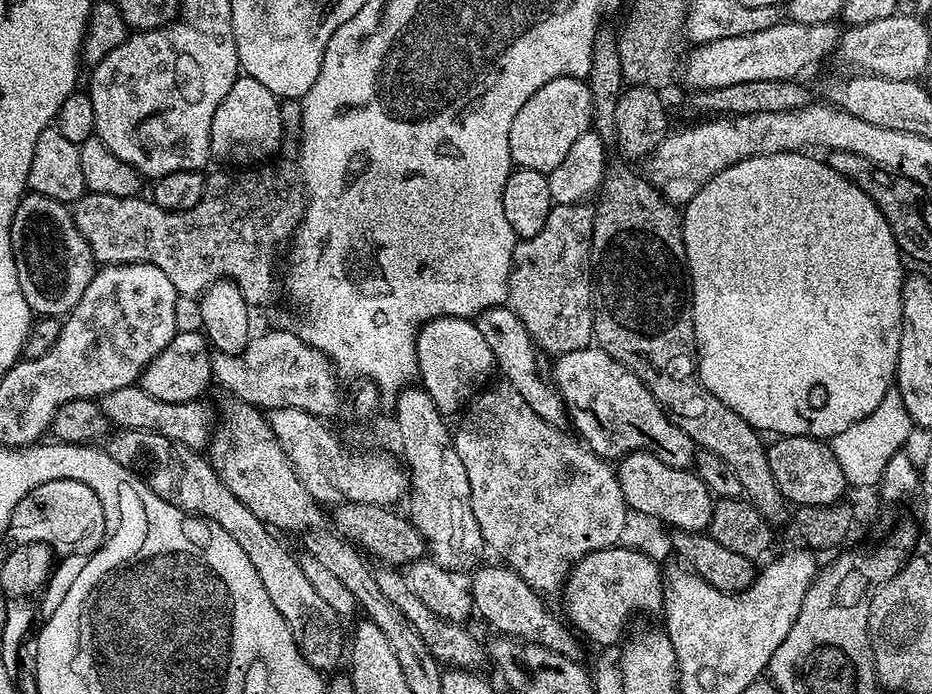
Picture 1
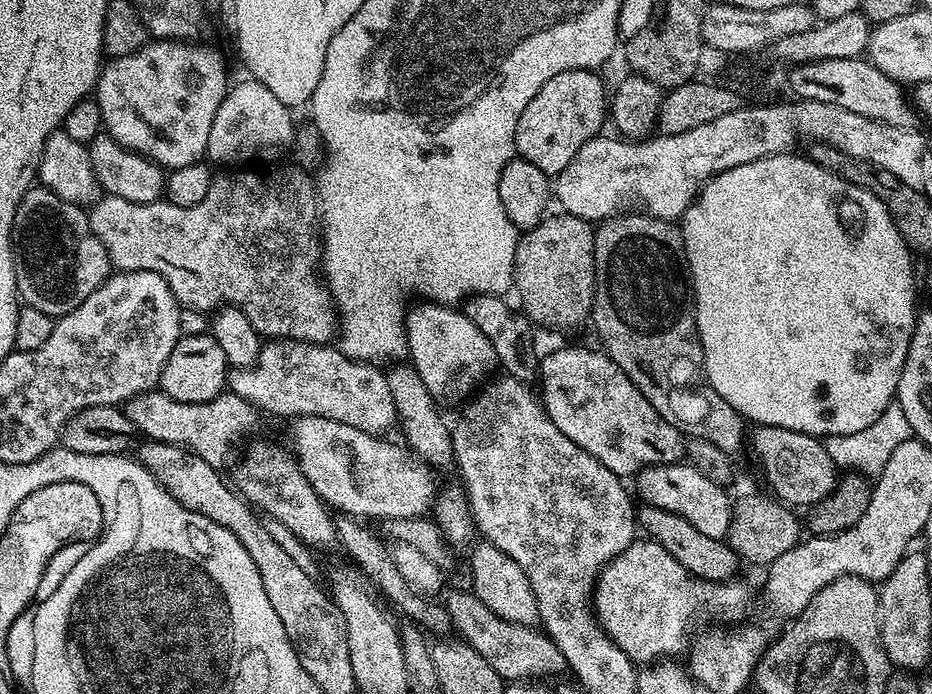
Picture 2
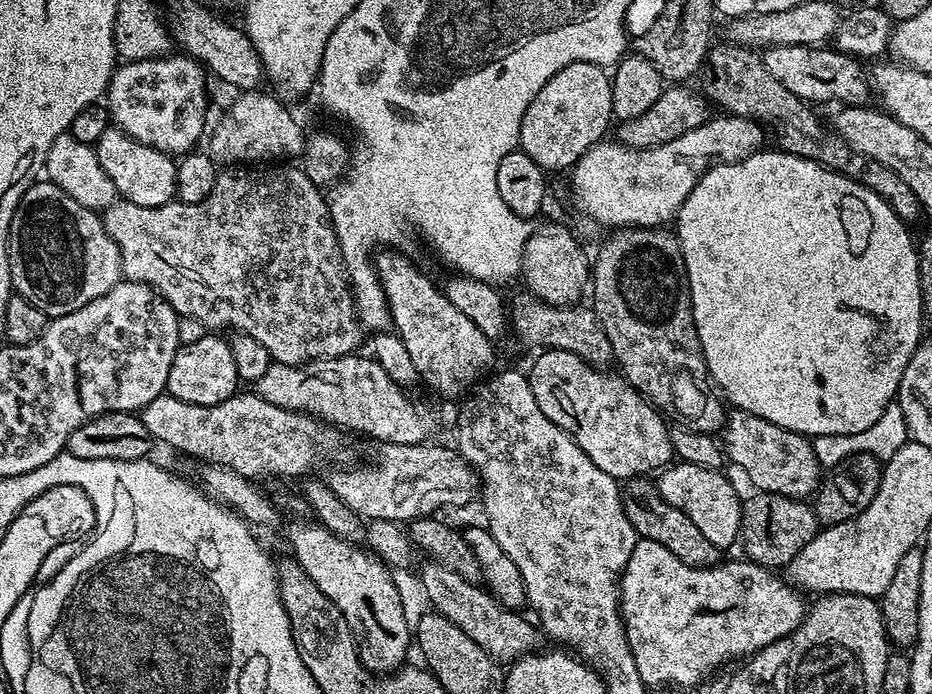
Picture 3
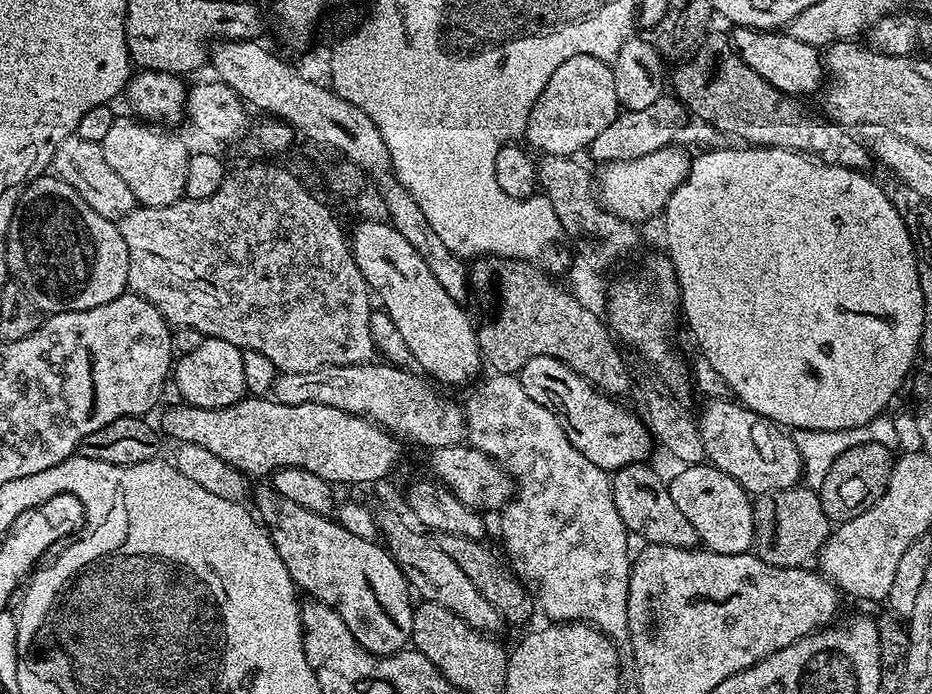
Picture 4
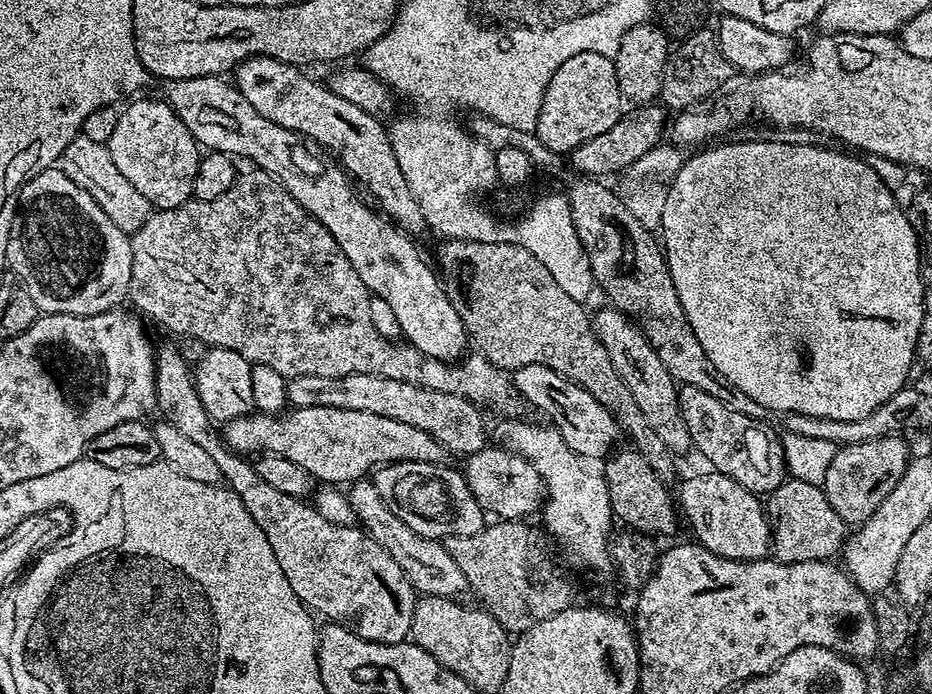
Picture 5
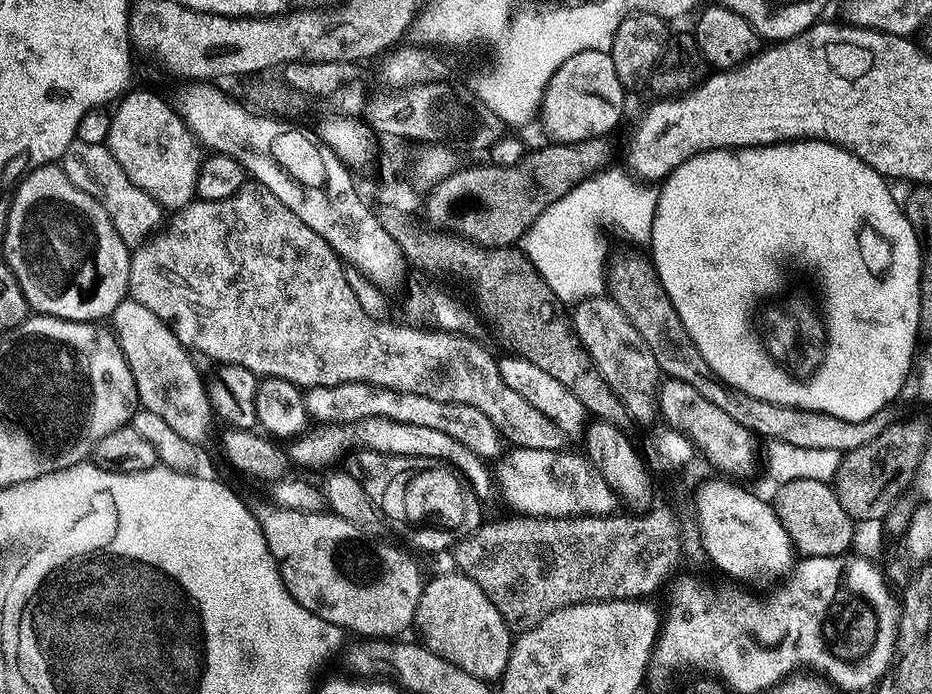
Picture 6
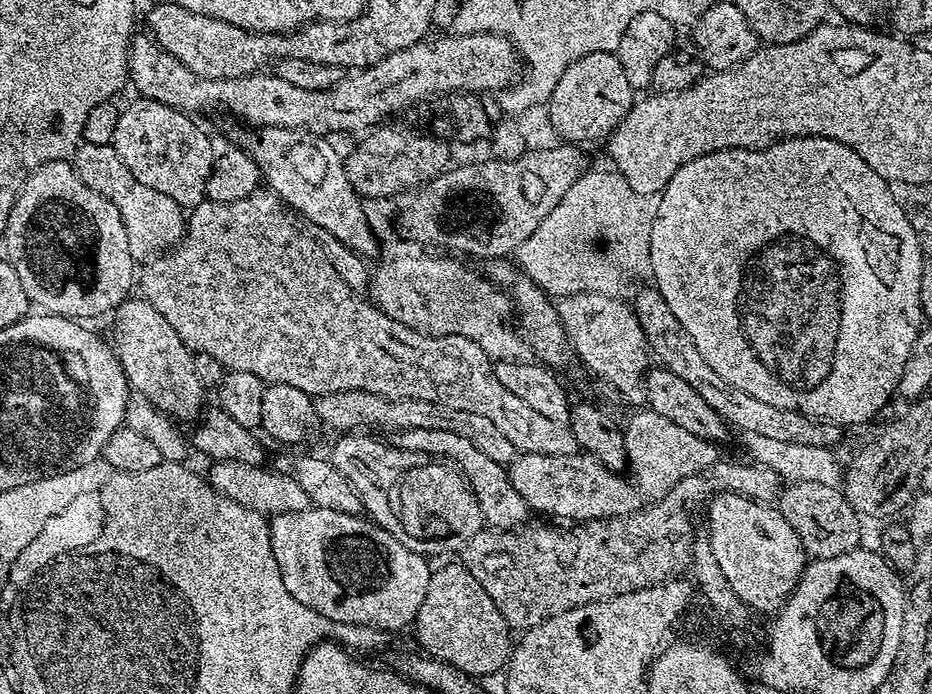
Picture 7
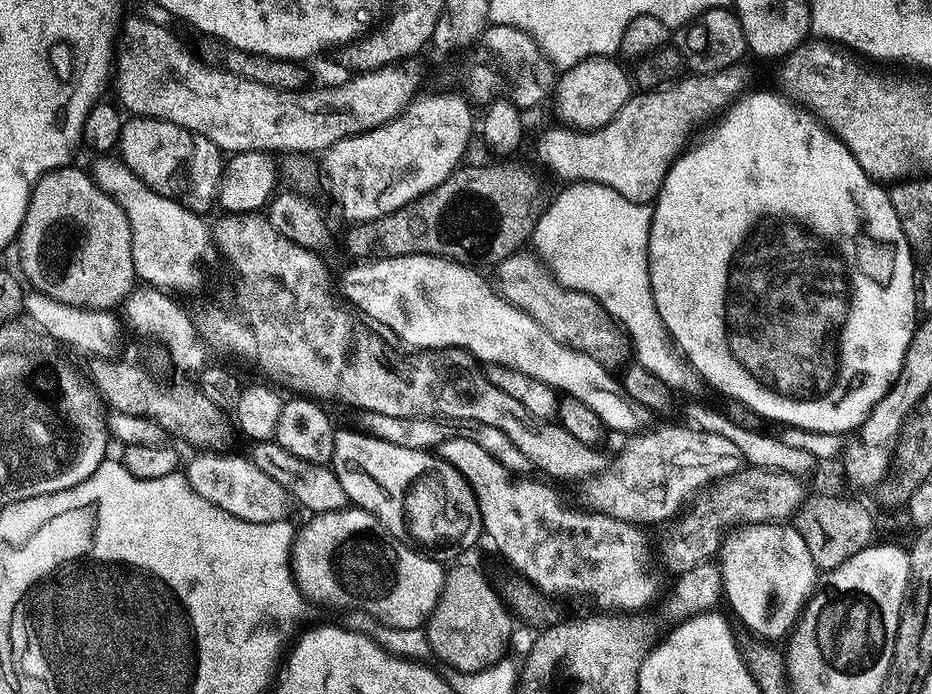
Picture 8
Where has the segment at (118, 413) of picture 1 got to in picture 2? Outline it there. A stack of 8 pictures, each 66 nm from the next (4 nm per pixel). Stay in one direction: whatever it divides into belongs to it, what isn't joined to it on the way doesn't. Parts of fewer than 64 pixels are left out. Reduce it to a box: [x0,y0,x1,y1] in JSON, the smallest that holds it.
[123,390,258,470]

